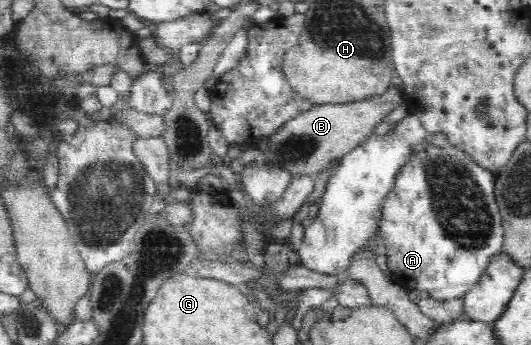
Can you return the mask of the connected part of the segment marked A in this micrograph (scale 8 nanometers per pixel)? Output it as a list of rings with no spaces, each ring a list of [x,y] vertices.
[[[431,144],[424,150],[415,151],[409,156],[406,164],[397,172],[391,191],[388,193],[389,197],[385,199],[378,221],[378,239],[386,247],[386,256],[388,257],[387,265],[391,273],[391,278],[399,285],[406,289],[423,290],[429,293],[429,297],[439,301],[449,301],[452,299],[462,298],[485,273],[492,257],[501,253],[504,242],[505,225],[501,219],[499,206],[497,206],[495,196],[495,181],[497,174],[490,172],[487,168],[482,168],[467,152],[461,150],[457,146],[446,145],[438,147]]]

